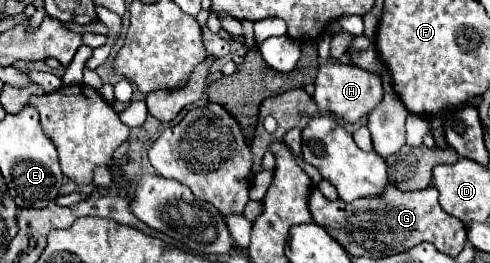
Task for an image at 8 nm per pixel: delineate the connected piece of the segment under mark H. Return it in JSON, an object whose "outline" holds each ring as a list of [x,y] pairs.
{"outline":[[[325,34],[319,40],[319,74],[315,78],[315,92],[313,98],[317,102],[317,108],[321,112],[329,112],[343,122],[357,122],[359,118],[367,116],[381,100],[383,100],[383,88],[381,78],[377,74],[369,74],[367,70],[361,70],[357,66],[345,66],[345,64],[333,64],[329,62],[329,42],[331,36]]]}

